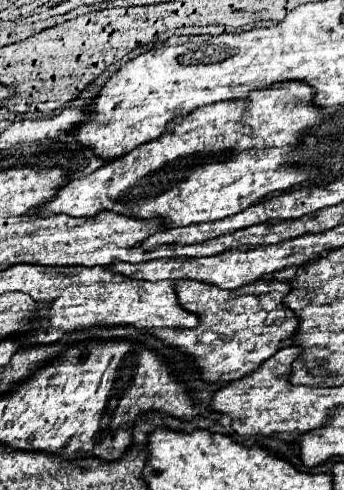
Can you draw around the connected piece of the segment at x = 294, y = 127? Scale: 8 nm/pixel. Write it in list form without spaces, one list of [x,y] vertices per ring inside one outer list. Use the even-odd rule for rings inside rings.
[[[287,81],[279,87],[259,89],[249,93],[245,101],[221,101],[213,105],[203,105],[187,115],[173,119],[161,137],[135,147],[113,163],[105,163],[91,175],[83,175],[67,181],[47,203],[29,209],[27,215],[49,217],[65,213],[71,217],[95,217],[101,211],[113,211],[133,219],[159,219],[167,229],[185,227],[193,223],[207,223],[231,217],[263,201],[271,193],[289,191],[293,185],[319,177],[319,169],[299,169],[295,165],[281,165],[281,161],[297,153],[297,143],[305,129],[319,125],[325,117],[323,109],[313,105],[313,91],[305,83]]]

